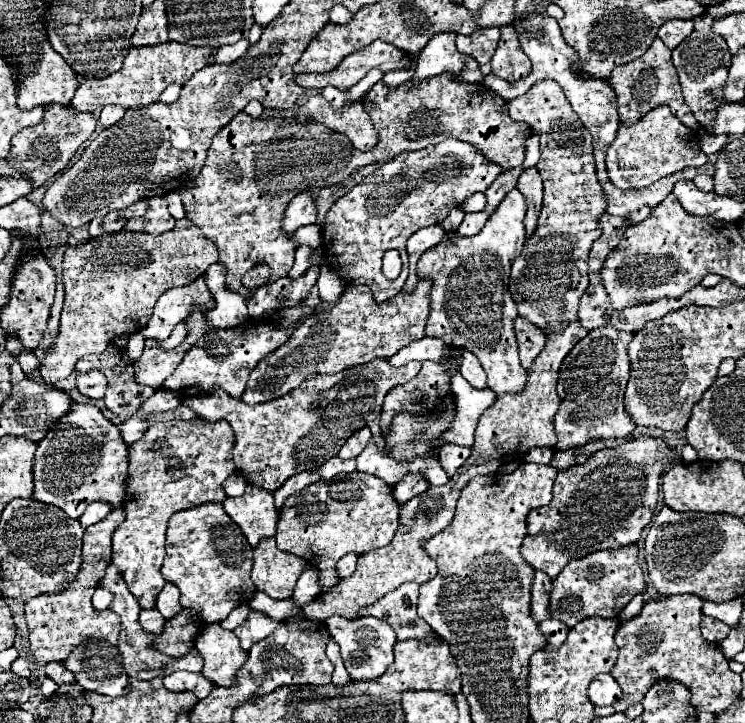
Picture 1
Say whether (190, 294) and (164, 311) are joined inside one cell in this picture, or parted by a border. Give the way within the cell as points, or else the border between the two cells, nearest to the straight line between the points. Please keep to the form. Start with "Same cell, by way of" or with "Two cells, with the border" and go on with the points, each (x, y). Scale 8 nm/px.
Same cell, by way of (174, 297)

